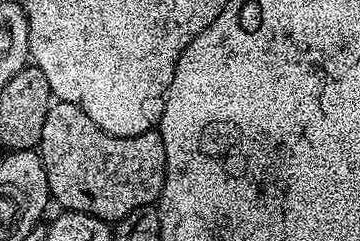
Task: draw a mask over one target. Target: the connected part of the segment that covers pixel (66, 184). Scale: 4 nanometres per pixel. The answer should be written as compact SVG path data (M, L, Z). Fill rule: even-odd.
M54 101L49 107L44 121L39 145L41 163L47 172L47 184L54 203L61 205L62 211L74 210L102 218L105 222L116 224L127 212L135 212L135 208L143 208L156 203L161 196L165 179L165 153L163 140L156 129L146 134L130 138L116 138L91 120L87 112L83 112L70 102Z

